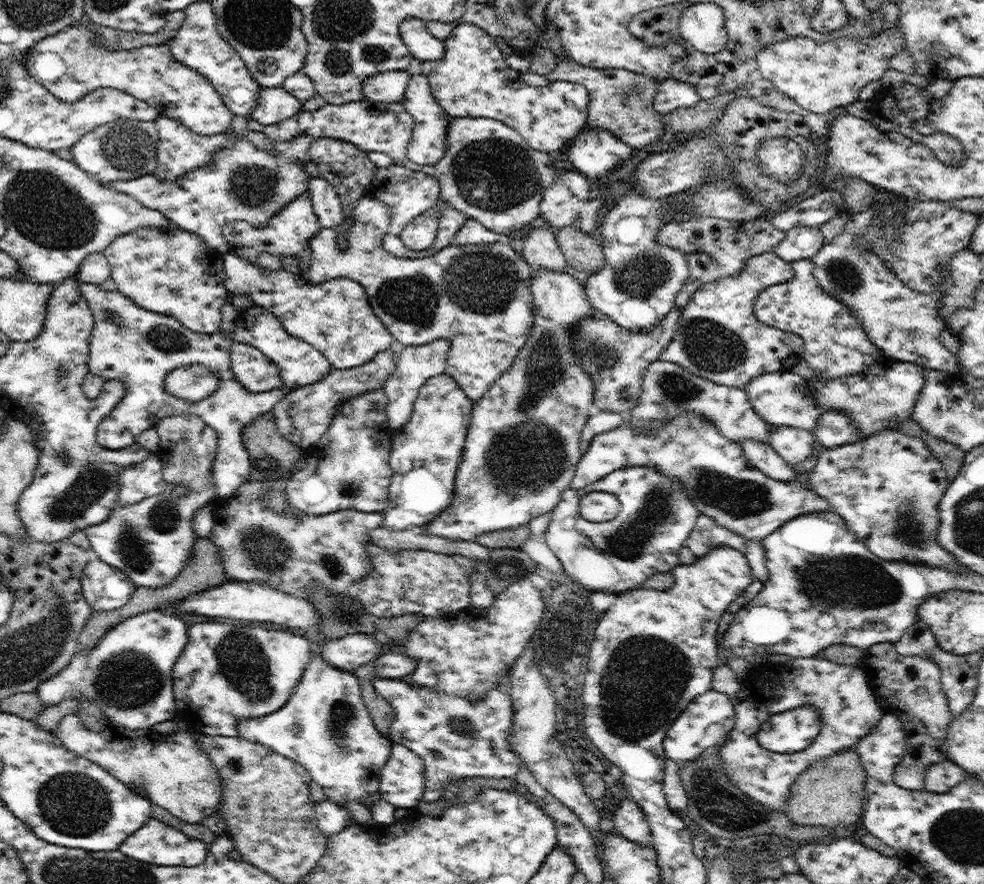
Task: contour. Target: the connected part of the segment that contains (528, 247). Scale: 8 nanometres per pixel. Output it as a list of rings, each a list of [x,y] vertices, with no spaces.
[[[542,227],[528,229],[523,239],[522,257],[537,272],[540,269],[564,271],[568,266],[555,237],[555,229]]]

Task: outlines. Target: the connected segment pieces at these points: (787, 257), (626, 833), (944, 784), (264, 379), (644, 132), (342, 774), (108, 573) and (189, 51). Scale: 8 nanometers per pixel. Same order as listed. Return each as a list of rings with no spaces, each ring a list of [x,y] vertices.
[[[798,226],[786,232],[784,240],[775,248],[775,253],[786,262],[810,259],[825,245],[819,227]]]
[[[631,798],[618,804],[609,826],[630,842],[636,842],[640,846],[652,846],[648,820],[640,806]]]
[[[948,760],[928,767],[925,776],[926,791],[946,794],[954,786],[958,786],[962,780],[966,780],[968,773],[952,760]]]
[[[232,341],[233,376],[250,392],[268,392],[281,387],[280,369],[261,350]]]
[[[568,53],[561,61],[557,61],[556,68],[546,75],[547,80],[575,82],[584,85],[589,92],[589,111],[585,126],[581,131],[594,129],[609,130],[622,142],[629,144],[632,148],[648,146],[656,140],[660,140],[665,132],[665,122],[660,119],[663,114],[652,106],[658,94],[658,83],[652,77],[636,74],[625,68],[595,69],[582,66],[576,62]]]
[[[315,650],[312,654],[310,662],[307,664],[305,668],[304,674],[300,679],[300,682],[296,685],[296,688],[292,691],[288,702],[276,712],[272,712],[269,715],[262,716],[260,718],[245,718],[239,722],[239,736],[242,738],[247,738],[252,742],[258,742],[258,744],[267,746],[270,750],[285,756],[286,758],[291,758],[293,761],[301,764],[309,773],[311,779],[318,783],[322,790],[324,791],[324,795],[328,801],[332,803],[336,803],[336,805],[344,806],[346,802],[356,800],[356,801],[364,801],[366,797],[368,797],[368,793],[378,793],[379,785],[380,785],[380,770],[384,768],[386,762],[391,755],[391,745],[392,742],[389,737],[384,736],[381,732],[378,732],[378,729],[375,727],[374,721],[366,708],[366,705],[363,703],[361,697],[361,686],[358,682],[358,678],[356,675],[352,673],[352,671],[340,670],[335,666],[332,666],[327,660],[324,660],[321,657],[321,653],[318,650]]]
[[[92,556],[81,577],[81,589],[93,611],[121,609],[137,590],[121,570]]]
[[[209,1],[193,2],[183,11],[184,24],[168,44],[173,57],[205,76],[215,86],[224,105],[236,116],[251,116],[262,86],[250,76],[249,70],[237,50],[234,50],[220,36],[217,29],[217,16],[212,5]]]

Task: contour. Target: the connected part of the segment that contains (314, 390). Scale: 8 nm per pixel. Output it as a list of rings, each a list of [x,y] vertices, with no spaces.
[[[395,343],[391,348],[379,352],[366,365],[347,370],[332,369],[322,380],[289,392],[271,410],[276,419],[278,433],[294,445],[298,444],[298,447],[302,447],[304,450],[315,446],[329,429],[337,411],[337,404],[363,392],[382,388],[386,380],[390,378],[390,374],[396,370],[395,354],[400,346],[400,344]]]

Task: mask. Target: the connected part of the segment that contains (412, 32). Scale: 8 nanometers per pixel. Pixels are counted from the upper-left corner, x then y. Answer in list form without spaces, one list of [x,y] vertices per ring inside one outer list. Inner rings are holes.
[[[407,18],[400,25],[400,38],[408,47],[413,58],[421,61],[438,60],[445,53],[445,41],[430,34],[425,21],[419,18]]]

